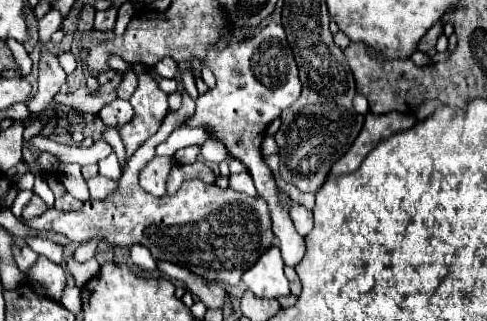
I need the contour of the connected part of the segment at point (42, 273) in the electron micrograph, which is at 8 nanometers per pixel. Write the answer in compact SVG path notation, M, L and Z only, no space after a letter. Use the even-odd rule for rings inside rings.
M40 255L39 259L35 261L35 265L27 271L27 281L37 281L37 283L43 283L47 287L47 297L51 299L61 299L61 291L65 285L65 275L63 275L63 269L61 266L51 262L45 256Z

